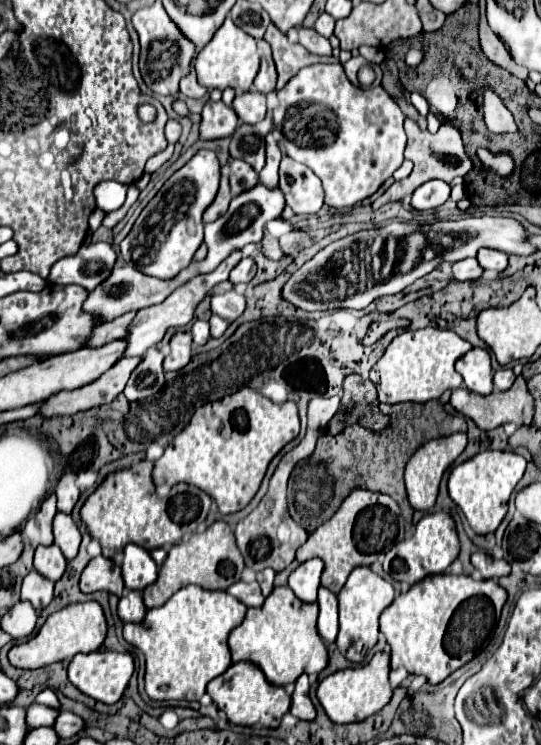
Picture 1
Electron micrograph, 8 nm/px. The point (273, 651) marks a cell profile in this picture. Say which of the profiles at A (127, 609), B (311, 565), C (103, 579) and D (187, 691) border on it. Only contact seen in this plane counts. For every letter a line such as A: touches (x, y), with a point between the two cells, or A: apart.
A: apart
B: touches (297, 596)
C: apart
D: touches (229, 633)

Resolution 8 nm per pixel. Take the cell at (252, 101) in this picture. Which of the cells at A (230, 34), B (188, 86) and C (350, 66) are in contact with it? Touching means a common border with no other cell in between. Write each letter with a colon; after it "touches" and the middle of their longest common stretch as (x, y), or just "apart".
A: touches (243, 91)
B: apart
C: apart

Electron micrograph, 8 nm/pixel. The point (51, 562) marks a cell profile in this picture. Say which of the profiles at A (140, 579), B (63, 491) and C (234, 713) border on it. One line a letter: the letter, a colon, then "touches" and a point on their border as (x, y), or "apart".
A: apart
B: apart
C: apart

